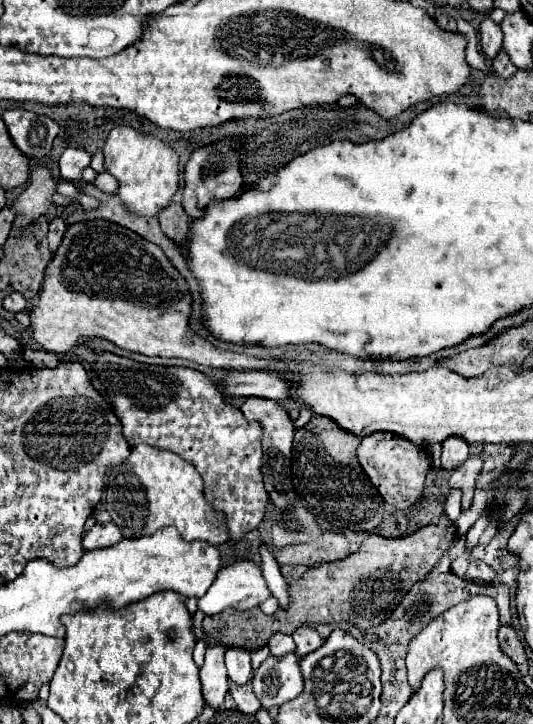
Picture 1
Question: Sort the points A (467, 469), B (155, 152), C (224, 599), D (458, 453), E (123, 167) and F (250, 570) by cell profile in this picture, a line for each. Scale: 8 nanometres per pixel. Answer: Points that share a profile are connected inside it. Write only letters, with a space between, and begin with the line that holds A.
A
B E
C F
D

